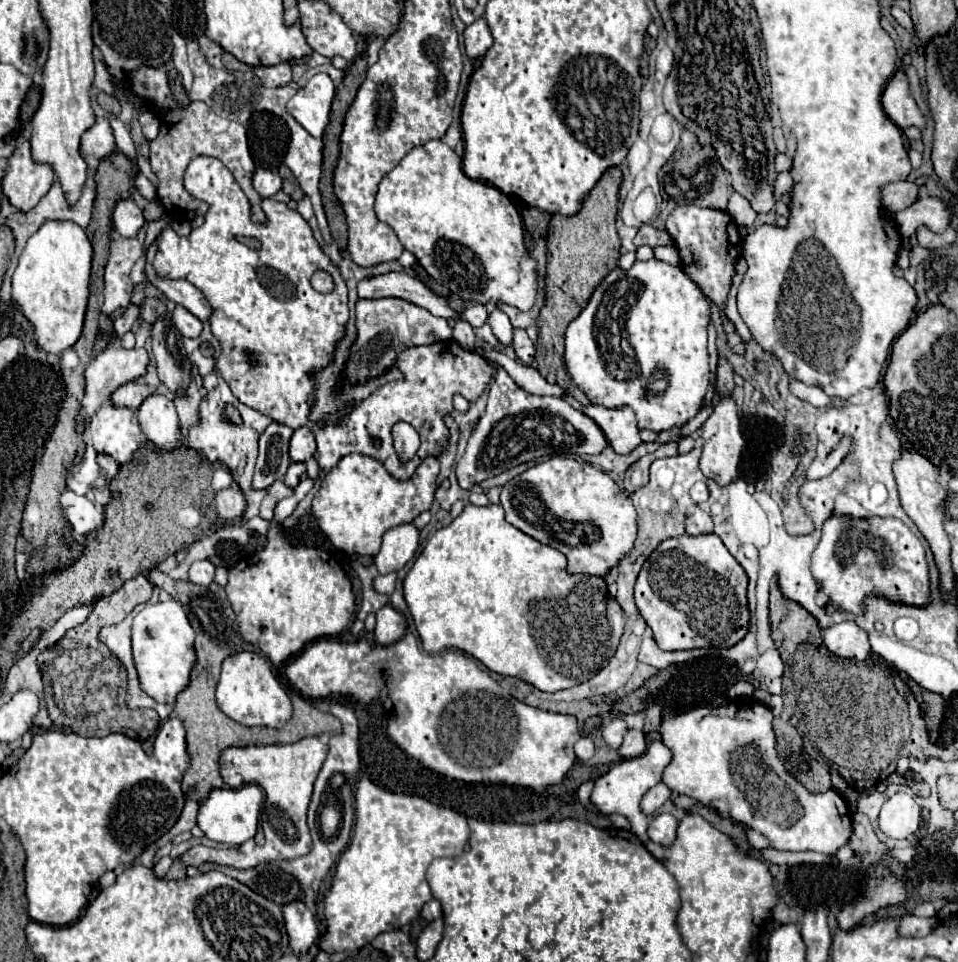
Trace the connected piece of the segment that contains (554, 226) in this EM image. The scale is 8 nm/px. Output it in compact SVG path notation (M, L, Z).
M611 167L605 171L605 175L599 179L599 183L593 187L593 191L587 197L587 205L583 203L581 211L573 217L553 215L549 223L549 235L547 235L547 275L545 275L545 307L539 313L537 327L539 333L547 333L547 337L553 341L555 357L551 347L545 347L541 343L543 335L539 335L537 341L537 353L535 363L539 373L547 379L551 371L557 371L557 385L573 395L581 405L589 405L591 401L585 397L585 393L571 381L567 375L565 363L563 363L563 333L567 331L567 325L579 315L579 311L589 303L595 287L603 281L603 277L617 267L619 261L619 237L615 229L617 219L617 193L621 185L621 169Z

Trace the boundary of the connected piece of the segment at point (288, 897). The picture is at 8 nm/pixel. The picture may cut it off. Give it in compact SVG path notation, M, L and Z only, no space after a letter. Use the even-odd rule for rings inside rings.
M205 863L199 866L198 870L200 873L207 873L211 870L221 871L221 873L237 879L239 883L251 887L255 893L259 893L279 905L287 905L287 903L303 899L301 883L291 873L285 873L281 867L277 867L275 863L261 863L247 871Z

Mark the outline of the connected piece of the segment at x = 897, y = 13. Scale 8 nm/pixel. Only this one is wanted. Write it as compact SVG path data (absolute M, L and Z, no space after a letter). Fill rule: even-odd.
M893 7L891 9L891 13L893 13L893 17L905 27L905 29L909 29L911 33L915 33L915 27L913 27L913 21L911 21L911 15L907 13L907 11L903 11L903 9L899 9L899 7Z

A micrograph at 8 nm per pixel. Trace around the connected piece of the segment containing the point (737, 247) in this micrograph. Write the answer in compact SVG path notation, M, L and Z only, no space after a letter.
M681 205L667 219L667 231L671 233L675 245L679 247L685 273L697 283L697 287L723 309L727 299L733 265L741 255L741 235L737 231L735 221L717 209L703 209L697 205Z

